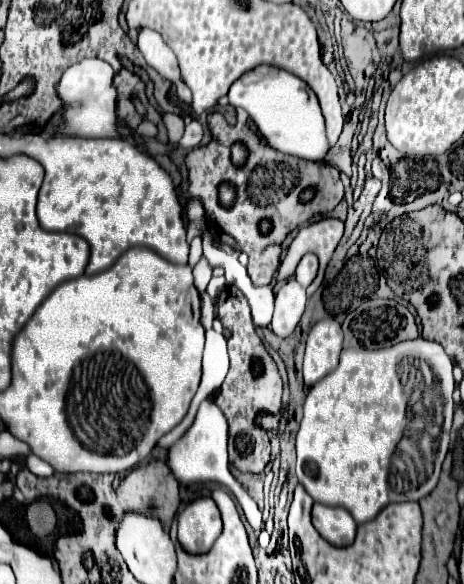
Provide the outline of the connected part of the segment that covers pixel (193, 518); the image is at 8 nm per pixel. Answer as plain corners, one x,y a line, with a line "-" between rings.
210,495
188,503
178,517
178,541
188,553
206,553
222,533
220,509

